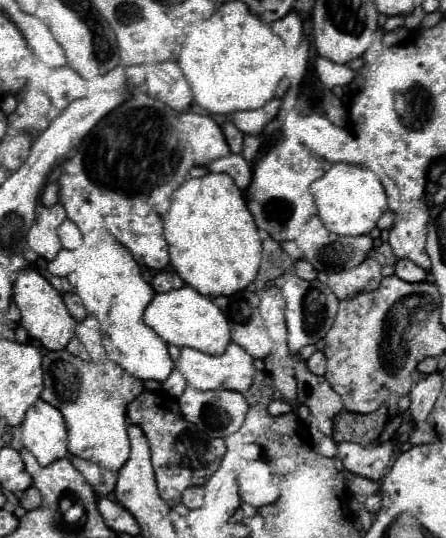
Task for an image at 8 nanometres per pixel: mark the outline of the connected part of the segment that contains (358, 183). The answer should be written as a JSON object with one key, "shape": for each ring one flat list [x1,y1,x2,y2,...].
{"shape":[[345,162,332,164,319,180,311,184,311,194,315,198,319,218,323,220,327,230,339,236,369,234,377,226,381,214,387,210,383,184,379,182,377,174,367,166,355,166]]}

